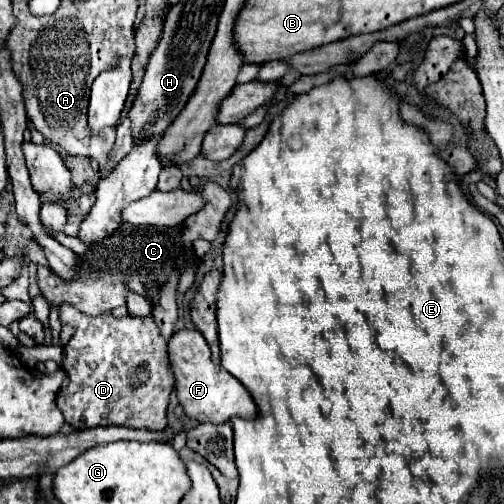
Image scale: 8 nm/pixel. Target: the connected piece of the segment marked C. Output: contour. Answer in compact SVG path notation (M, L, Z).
M118 228L114 234L106 236L104 242L96 242L94 248L86 252L86 256L78 258L76 264L76 278L64 280L54 270L46 266L38 266L38 286L42 296L50 304L72 304L84 314L104 314L118 306L126 306L126 294L132 292L128 284L120 278L128 278L138 274L140 280L146 280L148 274L152 276L154 284L164 284L168 276L176 272L184 272L184 246L182 246L182 230L178 228Z

